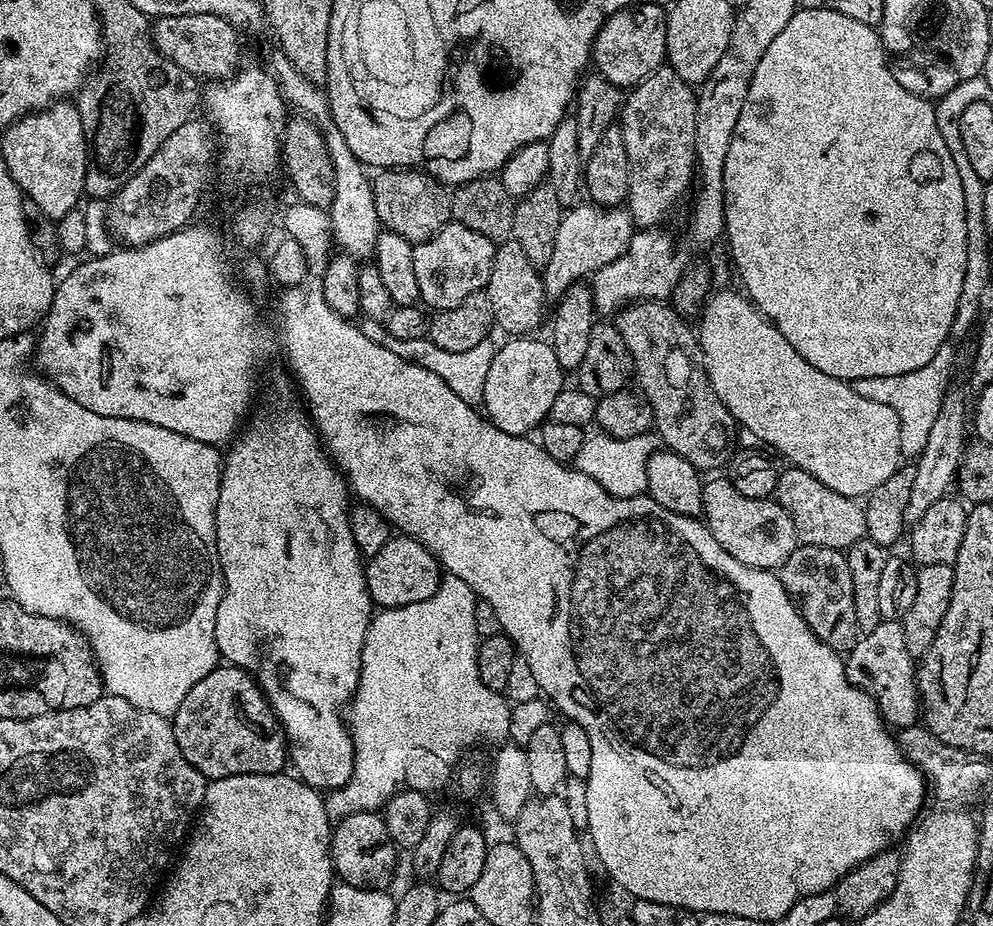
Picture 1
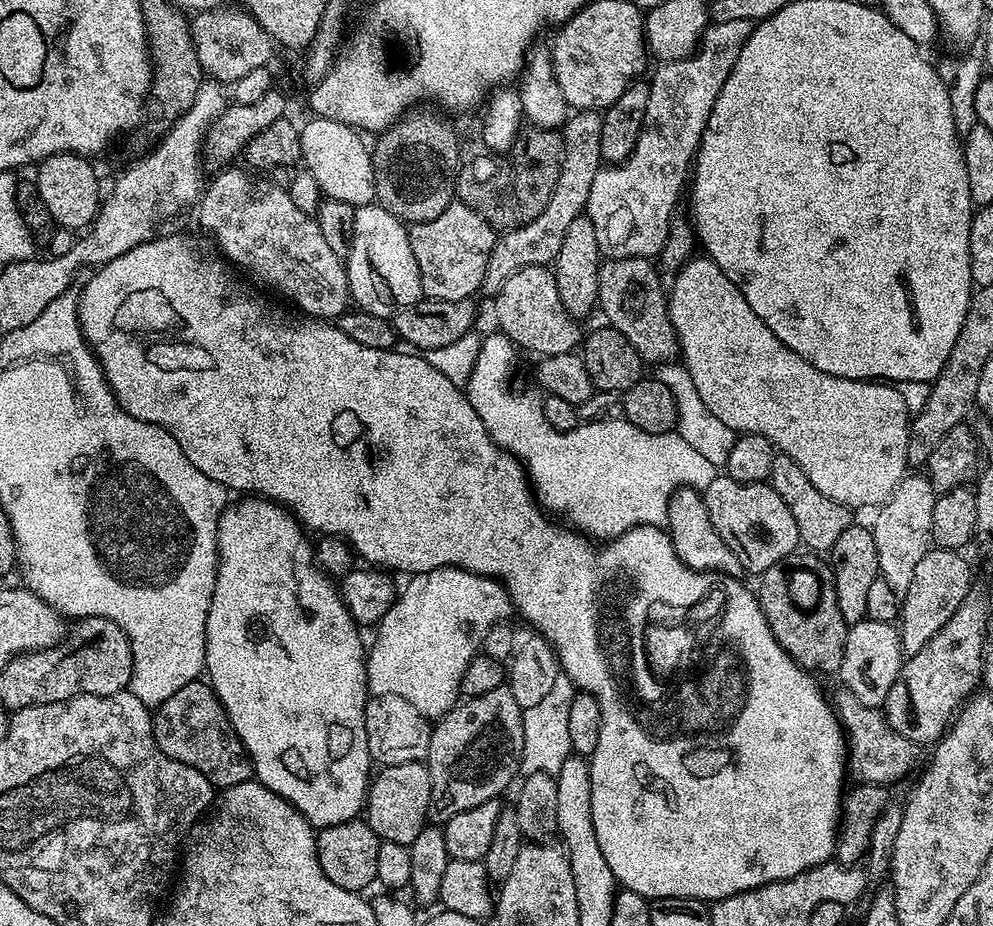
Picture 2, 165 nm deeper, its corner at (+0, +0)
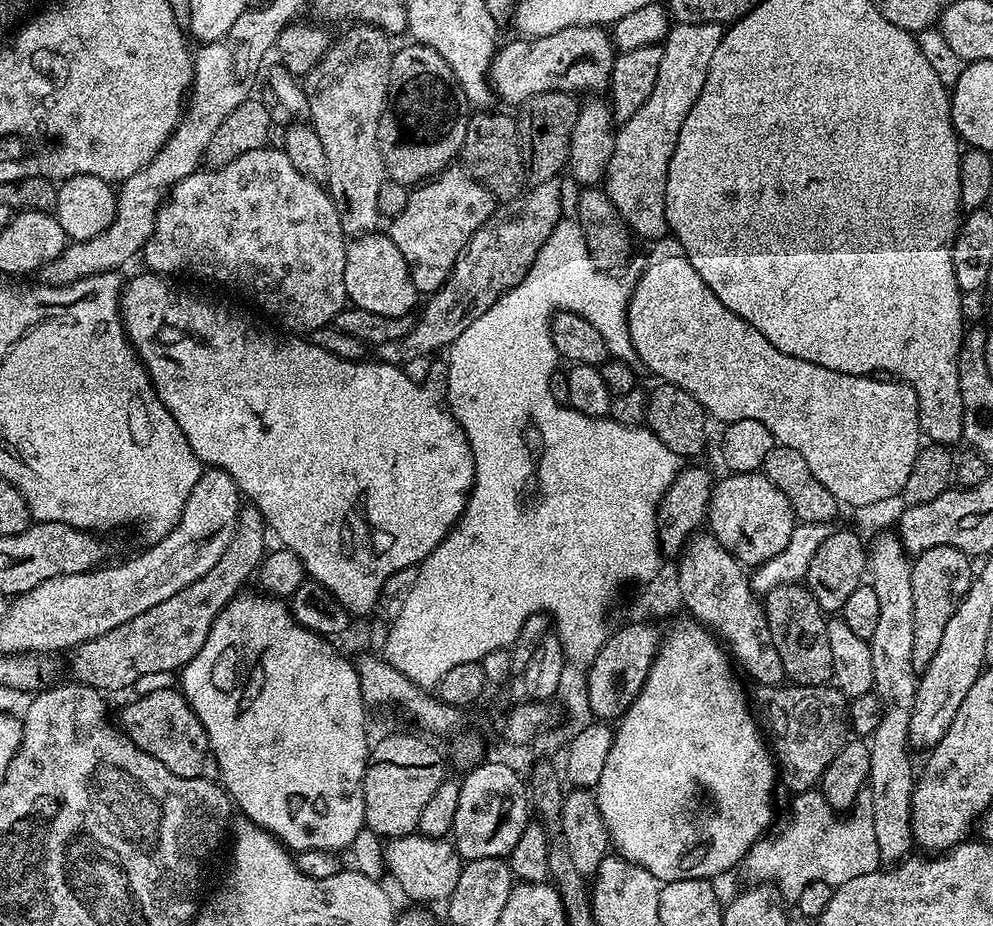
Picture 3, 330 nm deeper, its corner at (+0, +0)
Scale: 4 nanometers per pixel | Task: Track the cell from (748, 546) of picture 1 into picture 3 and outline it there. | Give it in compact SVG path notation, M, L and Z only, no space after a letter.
M734 472L725 477L715 481L708 503L706 524L712 527L711 535L745 566L765 564L774 554L782 554L798 523L786 494L760 472Z

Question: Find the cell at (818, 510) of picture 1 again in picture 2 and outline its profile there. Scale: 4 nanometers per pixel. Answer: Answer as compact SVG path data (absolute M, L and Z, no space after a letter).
M778 454L774 458L774 466L770 466L768 480L778 498L782 498L786 506L790 506L790 514L794 514L794 522L798 525L800 544L816 554L831 553L842 530L854 523L853 509L847 508L842 502L834 502L834 498L826 498L826 494L822 494L822 490L818 490L818 486L814 486L814 482L806 478L802 466L798 466L798 462L794 462L794 458L789 456Z

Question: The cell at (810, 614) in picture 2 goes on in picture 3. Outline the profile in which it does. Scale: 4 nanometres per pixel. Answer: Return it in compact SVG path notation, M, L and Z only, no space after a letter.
M800 582L774 586L774 590L763 593L764 617L774 638L774 650L782 658L785 677L791 683L818 686L832 680L830 658L830 634L826 614L814 602L814 594Z

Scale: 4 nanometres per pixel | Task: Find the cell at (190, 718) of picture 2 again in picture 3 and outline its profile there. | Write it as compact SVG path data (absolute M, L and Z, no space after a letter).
M175 687L154 690L145 696L137 695L120 712L119 727L128 739L141 750L158 758L166 770L191 780L207 780L217 775L216 755L212 753L210 738L183 691Z

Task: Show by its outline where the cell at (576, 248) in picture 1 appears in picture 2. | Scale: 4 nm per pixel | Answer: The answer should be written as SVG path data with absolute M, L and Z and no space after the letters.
M751 20L709 23L692 55L661 63L660 69L650 76L650 102L646 102L646 118L642 122L642 130L630 158L620 164L601 167L600 172L594 174L594 182L590 185L586 215L594 224L597 244L605 257L614 260L639 256L659 257L666 244L668 228L677 215L676 202L680 198L680 191L683 188L685 191L689 183L690 169L693 167L696 151L700 149L700 139L706 130L710 110L714 110L714 102L726 78L730 78L730 70L734 70L734 62L738 62L738 54L742 54L742 46L750 38L753 27Z

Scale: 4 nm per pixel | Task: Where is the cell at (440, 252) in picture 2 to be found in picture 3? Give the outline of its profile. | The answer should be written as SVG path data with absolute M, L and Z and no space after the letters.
M449 166L431 180L413 187L404 209L392 220L390 235L394 246L402 250L410 278L417 293L431 294L450 278L458 258L470 238L498 207L496 197L479 184L463 167Z

